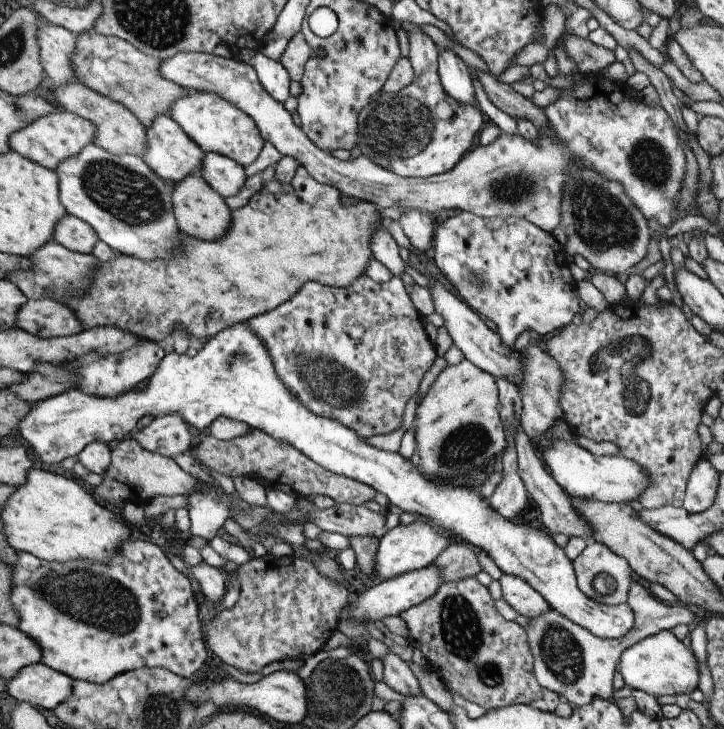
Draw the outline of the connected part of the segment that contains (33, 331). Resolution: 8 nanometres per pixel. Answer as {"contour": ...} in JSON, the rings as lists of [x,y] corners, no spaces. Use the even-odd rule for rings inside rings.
{"contour":[[[28,299],[28,304],[20,306],[16,316],[16,326],[31,335],[48,339],[52,337],[74,336],[84,332],[76,314],[65,302]]]}

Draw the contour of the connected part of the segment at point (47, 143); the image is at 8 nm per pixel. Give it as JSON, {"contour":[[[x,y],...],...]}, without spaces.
{"contour":[[[58,109],[52,114],[38,118],[36,122],[31,122],[26,128],[10,134],[10,151],[20,153],[24,158],[50,170],[56,170],[62,160],[72,158],[84,146],[94,144],[94,138],[97,136],[98,130],[92,125],[92,122],[77,114]]]}

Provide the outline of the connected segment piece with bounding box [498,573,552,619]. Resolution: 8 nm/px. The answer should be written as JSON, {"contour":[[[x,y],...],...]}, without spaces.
{"contour":[[[502,574],[500,576],[500,590],[502,598],[518,612],[529,619],[538,618],[540,614],[552,610],[550,604],[542,598],[542,594],[536,592],[526,580],[518,576]]]}

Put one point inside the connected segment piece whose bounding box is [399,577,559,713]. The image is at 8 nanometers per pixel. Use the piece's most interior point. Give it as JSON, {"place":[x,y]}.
{"place":[482,656]}

